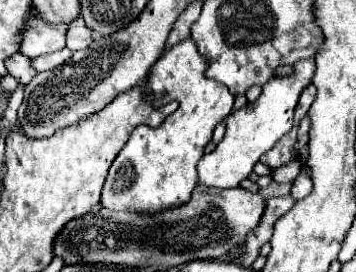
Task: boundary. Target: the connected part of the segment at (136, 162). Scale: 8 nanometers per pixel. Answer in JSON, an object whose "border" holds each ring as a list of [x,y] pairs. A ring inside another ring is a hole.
{"border":[[[191,36],[165,50],[151,66],[145,80],[145,96],[151,95],[155,108],[171,100],[177,100],[179,108],[159,128],[137,126],[133,130],[125,148],[109,168],[101,194],[103,206],[119,206],[125,210],[153,214],[163,208],[181,206],[191,198],[191,192],[197,186],[197,162],[203,156],[203,148],[211,142],[213,128],[225,120],[235,102],[235,96],[227,90],[227,86],[209,80],[205,70],[207,60],[203,60]]]}

